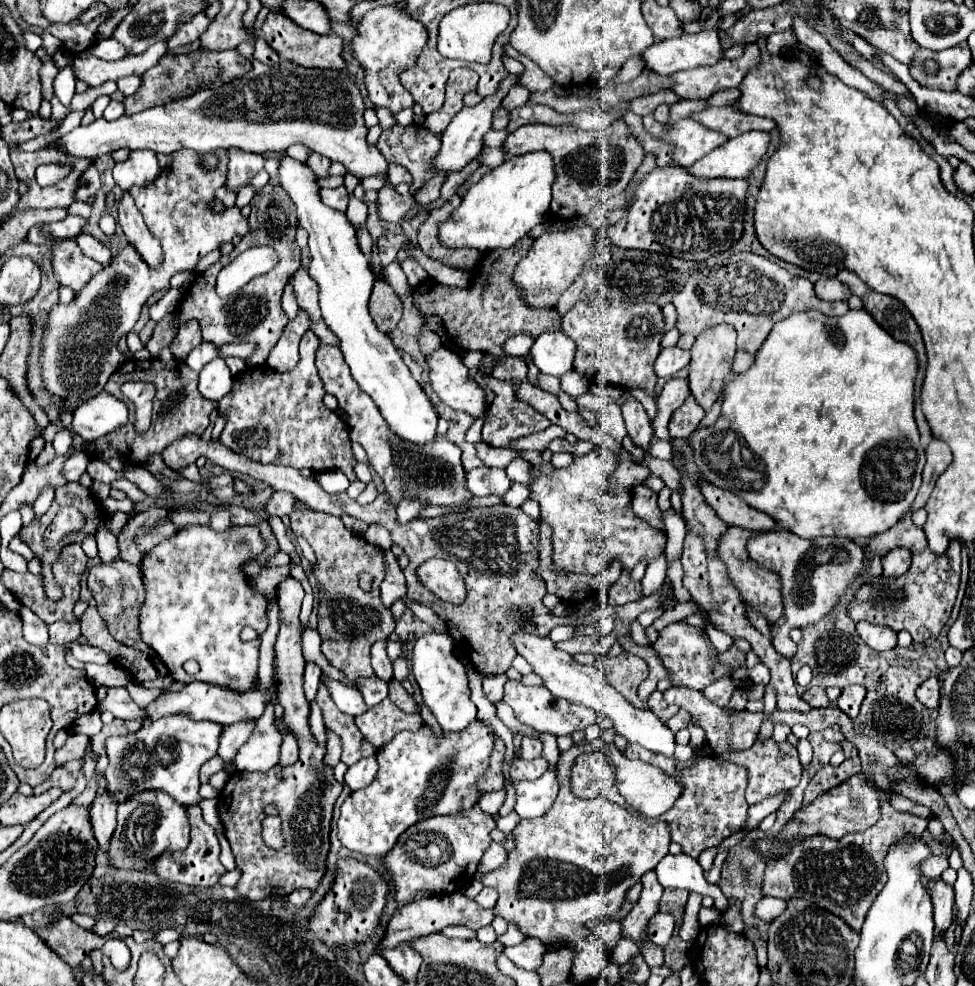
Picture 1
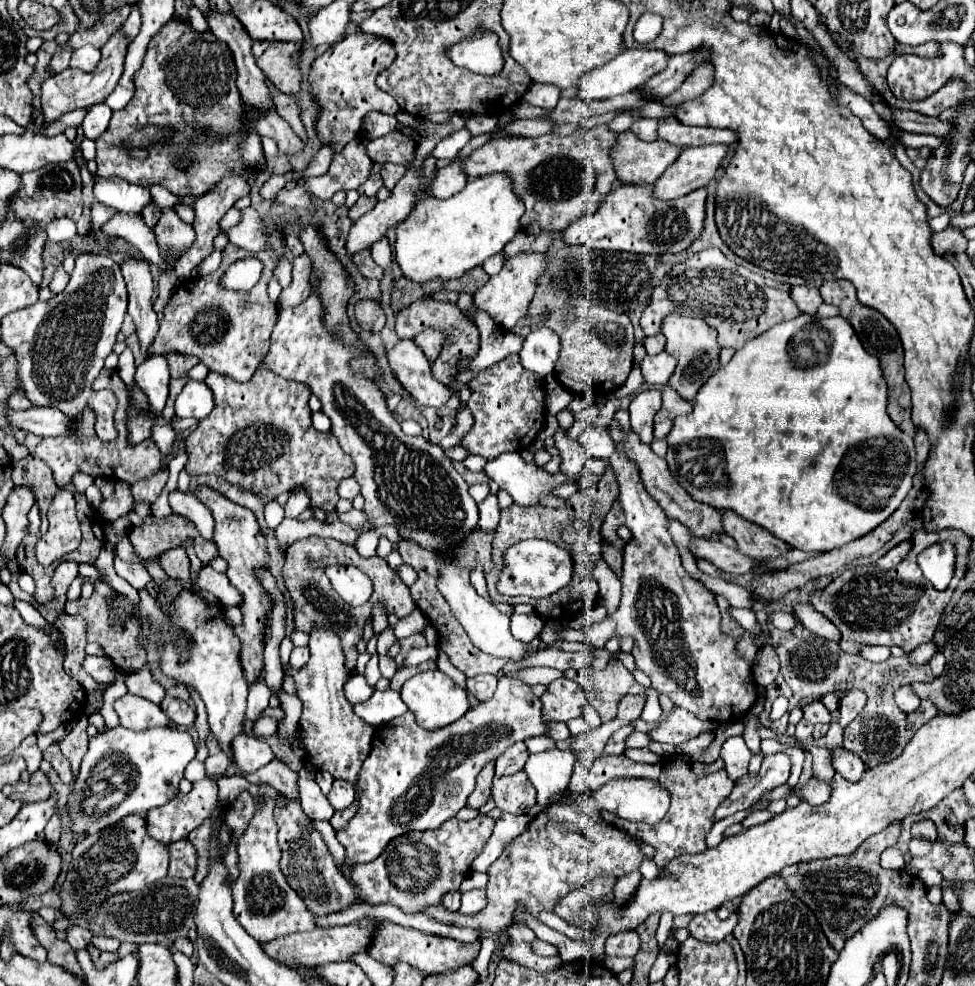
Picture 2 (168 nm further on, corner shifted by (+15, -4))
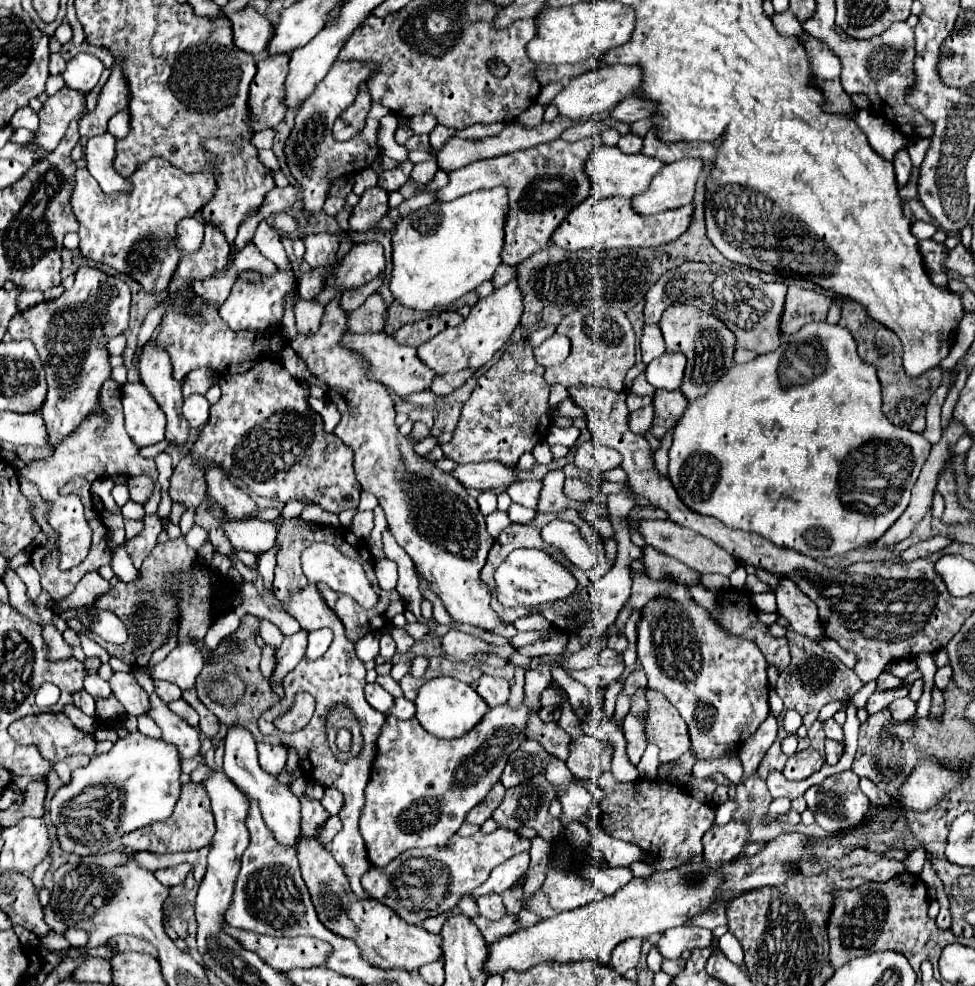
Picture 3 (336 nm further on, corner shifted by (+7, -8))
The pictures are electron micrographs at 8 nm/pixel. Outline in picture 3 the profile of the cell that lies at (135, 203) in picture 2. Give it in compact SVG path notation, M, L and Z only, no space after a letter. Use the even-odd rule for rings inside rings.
M109 132L95 136L95 138L89 138L83 154L85 154L87 170L99 182L99 186L105 194L129 192L131 190L131 184L123 176L119 176L113 168L115 138Z

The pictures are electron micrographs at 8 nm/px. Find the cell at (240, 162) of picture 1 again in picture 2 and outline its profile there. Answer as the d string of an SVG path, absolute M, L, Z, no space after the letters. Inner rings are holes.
M223 176L217 182L217 188L211 188L209 192L205 192L205 196L199 196L197 198L197 202L193 204L193 208L195 208L195 224L193 224L193 228L195 228L195 234L197 236L195 236L193 246L175 264L175 274L177 274L179 280L187 280L191 276L191 270L195 266L199 266L213 252L213 238L219 234L219 226L217 226L219 218L235 204L235 200L243 198L245 194L249 194L249 186L247 186L247 182L241 176Z

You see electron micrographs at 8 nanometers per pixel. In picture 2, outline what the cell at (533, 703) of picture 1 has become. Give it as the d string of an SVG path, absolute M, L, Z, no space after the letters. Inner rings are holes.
M507 676L499 678L497 690L491 700L469 708L457 722L441 730L423 730L415 724L415 716L411 712L379 726L373 736L373 750L363 762L357 780L357 786L361 790L361 794L357 796L357 816L353 816L353 820L349 820L349 824L341 832L337 832L337 840L345 848L345 864L351 866L357 862L375 860L385 850L389 840L405 832L439 828L467 804L467 796L475 788L475 778L489 760L495 760L511 744L527 740L531 736L541 736L545 732L547 720L543 720L541 716L541 700L531 692L527 684Z

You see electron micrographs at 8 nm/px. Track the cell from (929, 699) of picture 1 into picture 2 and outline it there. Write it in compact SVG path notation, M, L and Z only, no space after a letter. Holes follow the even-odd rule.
M907 684L907 686L901 686L897 692L895 692L895 702L897 706L903 710L903 712L915 712L919 708L919 696L913 692L913 686Z

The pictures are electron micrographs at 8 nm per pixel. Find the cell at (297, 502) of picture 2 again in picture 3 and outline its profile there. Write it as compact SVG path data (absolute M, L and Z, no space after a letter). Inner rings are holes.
M269 552L261 556L261 560L257 562L259 566L259 572L263 576L263 582L265 582L265 594L269 596L275 596L275 588L273 588L273 568L275 568L275 552Z

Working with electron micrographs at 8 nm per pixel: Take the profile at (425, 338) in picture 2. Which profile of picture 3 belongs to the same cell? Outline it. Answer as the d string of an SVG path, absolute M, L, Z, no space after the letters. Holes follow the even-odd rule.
M509 282L503 288L495 290L491 296L479 300L471 314L463 320L463 324L455 328L447 328L439 332L429 342L421 344L417 348L417 356L421 362L425 362L435 374L447 374L447 372L459 372L463 368L467 370L479 370L485 362L493 358L493 354L509 340L513 330L519 324L523 312L523 296L517 286L517 282Z

